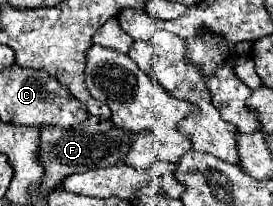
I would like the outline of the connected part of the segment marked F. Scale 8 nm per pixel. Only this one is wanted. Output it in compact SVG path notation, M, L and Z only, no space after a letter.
M89 116L83 124L79 124L73 130L67 128L55 128L55 126L43 126L41 128L41 148L39 148L39 160L45 166L45 188L53 188L55 184L61 184L67 176L73 172L85 172L91 168L107 168L113 164L121 164L125 154L129 150L129 130L117 128L111 120Z

